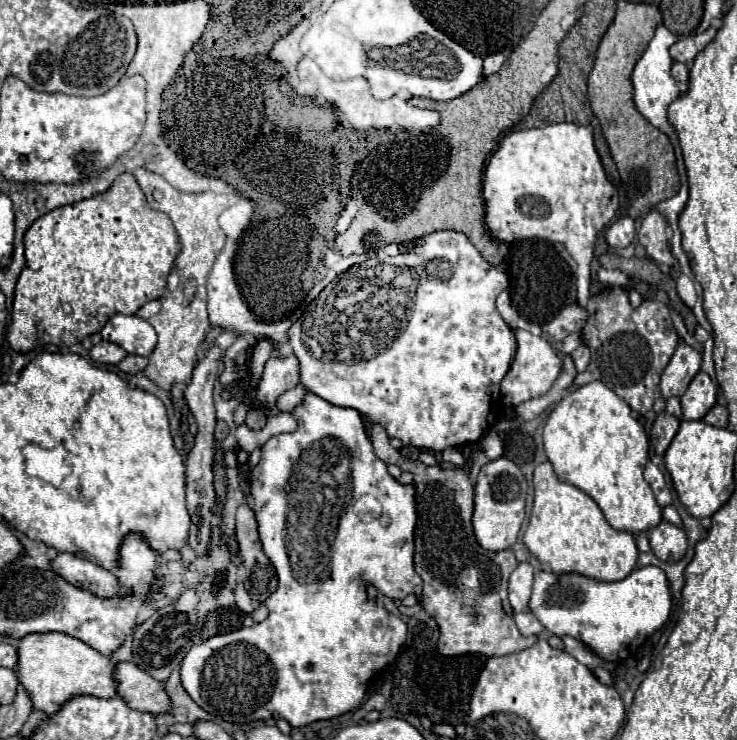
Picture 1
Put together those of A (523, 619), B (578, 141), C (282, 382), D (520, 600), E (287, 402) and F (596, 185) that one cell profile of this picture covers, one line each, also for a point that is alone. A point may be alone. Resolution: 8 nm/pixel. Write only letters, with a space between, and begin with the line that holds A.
A
B F
C
D
E

